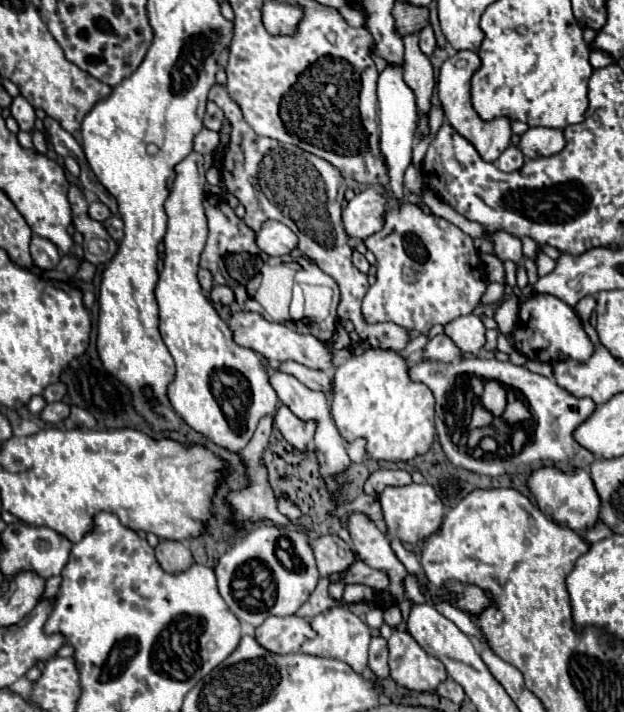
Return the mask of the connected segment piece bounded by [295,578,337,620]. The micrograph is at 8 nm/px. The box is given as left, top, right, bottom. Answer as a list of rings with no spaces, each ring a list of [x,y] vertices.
[[[321,578],[315,592],[309,596],[309,600],[295,612],[295,616],[301,616],[301,618],[313,618],[315,614],[319,612],[325,612],[329,608],[333,608],[337,602],[329,598],[327,594],[327,586],[329,586],[329,578]]]

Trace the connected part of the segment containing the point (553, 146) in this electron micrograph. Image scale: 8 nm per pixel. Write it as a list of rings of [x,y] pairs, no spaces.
[[[529,128],[519,142],[521,152],[527,158],[545,158],[545,156],[555,156],[565,148],[565,136],[561,130],[551,130],[551,128]]]

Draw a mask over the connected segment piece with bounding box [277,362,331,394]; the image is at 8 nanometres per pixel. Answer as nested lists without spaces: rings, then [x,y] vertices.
[[[281,362],[277,366],[277,370],[279,372],[289,372],[291,376],[295,376],[299,382],[303,382],[311,390],[323,390],[325,394],[331,394],[331,380],[321,370],[305,368],[303,364],[297,364],[297,362]]]

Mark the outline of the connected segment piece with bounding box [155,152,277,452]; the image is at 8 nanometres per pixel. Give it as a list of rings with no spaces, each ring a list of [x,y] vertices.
[[[191,152],[183,162],[175,166],[175,172],[177,172],[177,178],[173,182],[173,190],[165,202],[165,212],[169,216],[167,234],[165,234],[165,268],[159,274],[159,282],[155,288],[155,298],[159,304],[159,332],[177,368],[175,380],[169,384],[167,394],[169,394],[171,406],[195,432],[203,434],[207,440],[211,440],[213,444],[229,452],[241,452],[247,446],[247,442],[253,438],[259,420],[275,412],[277,392],[269,384],[269,376],[265,372],[265,366],[261,364],[261,358],[253,350],[235,344],[229,326],[219,318],[219,314],[207,300],[197,280],[199,258],[207,240],[207,218],[203,212],[203,200],[205,200],[203,156],[197,152]]]

